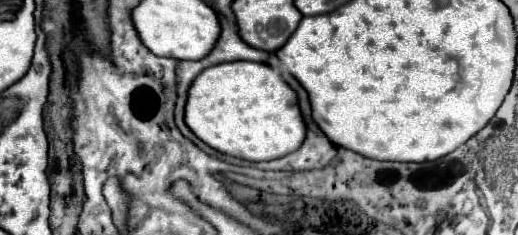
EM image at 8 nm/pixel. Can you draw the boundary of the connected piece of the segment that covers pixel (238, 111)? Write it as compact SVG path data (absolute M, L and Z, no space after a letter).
M232 61L204 69L192 81L184 121L208 147L246 161L272 161L298 149L306 137L296 93L264 63Z

